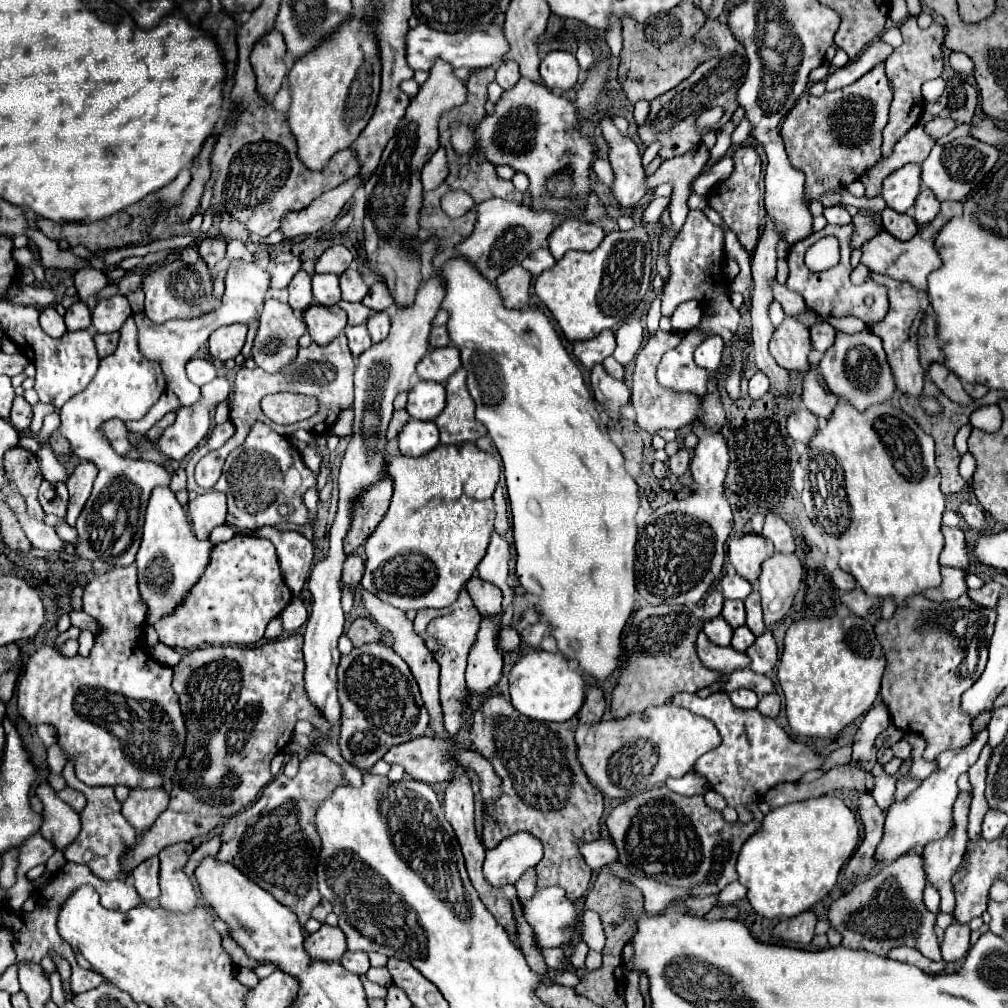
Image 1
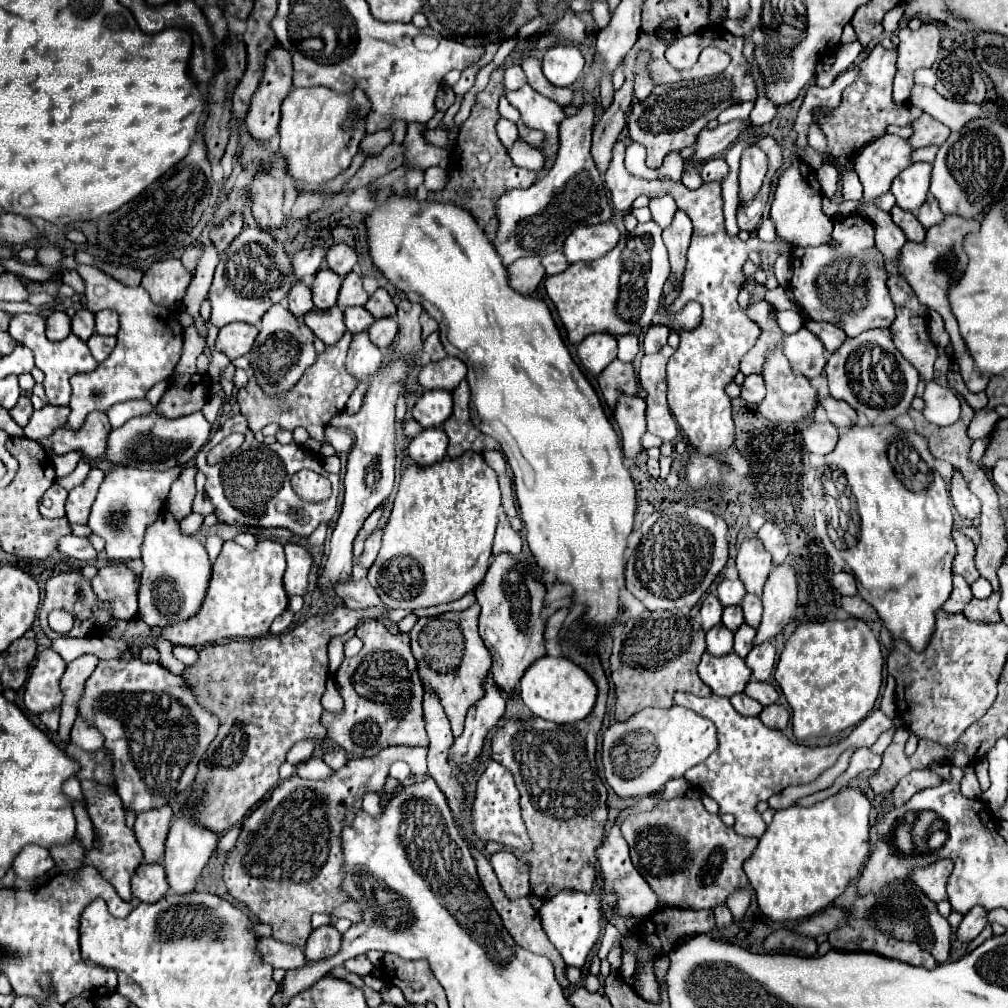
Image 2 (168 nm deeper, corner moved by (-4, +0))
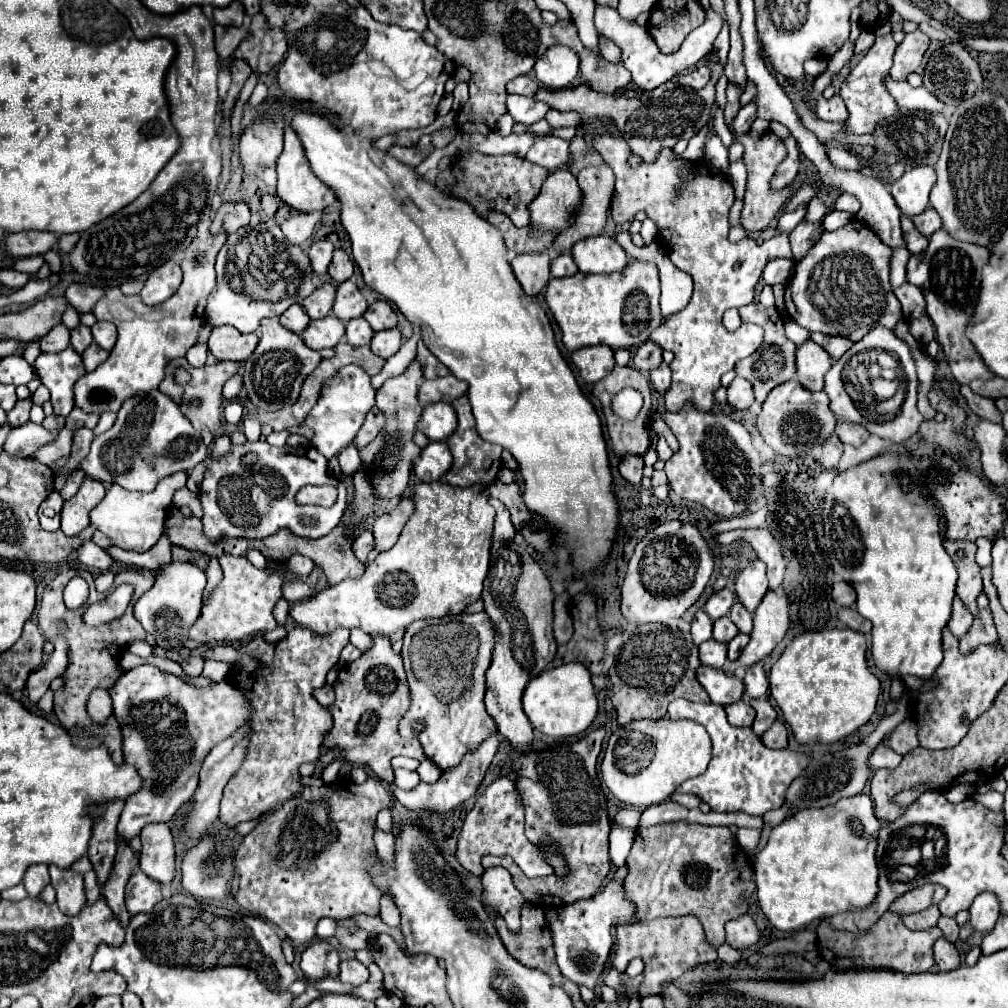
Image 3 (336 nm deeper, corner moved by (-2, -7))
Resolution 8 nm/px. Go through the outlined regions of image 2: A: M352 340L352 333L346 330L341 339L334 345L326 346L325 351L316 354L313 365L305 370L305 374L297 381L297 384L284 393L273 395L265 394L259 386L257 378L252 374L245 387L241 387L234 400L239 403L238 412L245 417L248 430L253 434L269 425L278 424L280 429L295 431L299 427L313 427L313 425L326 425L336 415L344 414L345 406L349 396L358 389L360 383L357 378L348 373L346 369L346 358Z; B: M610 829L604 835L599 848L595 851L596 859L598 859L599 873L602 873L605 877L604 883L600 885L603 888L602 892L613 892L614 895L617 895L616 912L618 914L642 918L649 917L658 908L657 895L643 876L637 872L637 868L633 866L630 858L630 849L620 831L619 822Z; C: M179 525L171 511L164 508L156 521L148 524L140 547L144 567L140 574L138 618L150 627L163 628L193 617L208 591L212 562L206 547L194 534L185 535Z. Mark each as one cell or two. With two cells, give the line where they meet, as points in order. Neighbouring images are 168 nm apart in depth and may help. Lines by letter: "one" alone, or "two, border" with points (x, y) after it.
A: one
B: one
C: one

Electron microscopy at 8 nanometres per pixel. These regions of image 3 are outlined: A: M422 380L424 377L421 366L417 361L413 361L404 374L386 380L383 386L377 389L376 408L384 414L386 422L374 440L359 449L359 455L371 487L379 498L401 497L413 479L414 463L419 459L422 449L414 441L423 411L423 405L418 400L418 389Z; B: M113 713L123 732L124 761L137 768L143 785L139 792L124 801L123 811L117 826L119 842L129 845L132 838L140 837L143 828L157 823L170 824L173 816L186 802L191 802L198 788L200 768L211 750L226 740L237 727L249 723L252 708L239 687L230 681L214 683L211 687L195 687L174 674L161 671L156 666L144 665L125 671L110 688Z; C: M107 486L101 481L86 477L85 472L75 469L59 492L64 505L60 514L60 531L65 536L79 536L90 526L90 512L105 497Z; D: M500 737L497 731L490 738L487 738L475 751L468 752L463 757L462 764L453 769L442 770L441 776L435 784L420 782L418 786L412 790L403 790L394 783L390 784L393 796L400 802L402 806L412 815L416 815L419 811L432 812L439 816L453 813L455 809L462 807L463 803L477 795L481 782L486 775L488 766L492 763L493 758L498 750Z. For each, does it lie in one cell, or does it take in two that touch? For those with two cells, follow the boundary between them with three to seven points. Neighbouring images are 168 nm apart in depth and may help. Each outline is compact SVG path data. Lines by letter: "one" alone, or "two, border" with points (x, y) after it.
A: one
B: one
C: two, border (86, 477), (80, 483), (77, 491), (64, 501)
D: one

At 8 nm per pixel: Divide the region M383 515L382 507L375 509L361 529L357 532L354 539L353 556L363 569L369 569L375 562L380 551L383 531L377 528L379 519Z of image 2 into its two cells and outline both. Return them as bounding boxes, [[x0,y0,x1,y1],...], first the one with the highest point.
[[353,507,383,560],[357,528,383,569]]

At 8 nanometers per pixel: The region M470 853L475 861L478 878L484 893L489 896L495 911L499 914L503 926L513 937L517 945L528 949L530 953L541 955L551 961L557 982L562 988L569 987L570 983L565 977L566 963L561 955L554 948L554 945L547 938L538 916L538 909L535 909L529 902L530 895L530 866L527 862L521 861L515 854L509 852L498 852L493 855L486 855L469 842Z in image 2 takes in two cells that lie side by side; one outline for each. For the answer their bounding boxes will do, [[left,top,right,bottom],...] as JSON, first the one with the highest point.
[[469,842,569,988],[488,852,530,899]]

